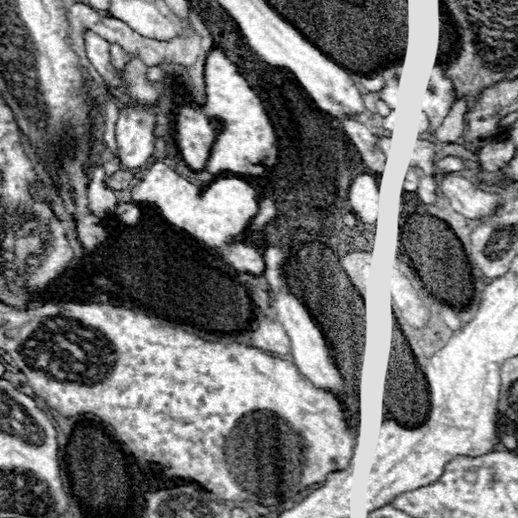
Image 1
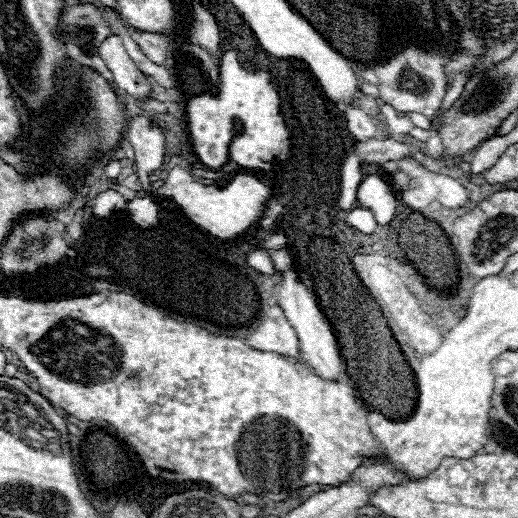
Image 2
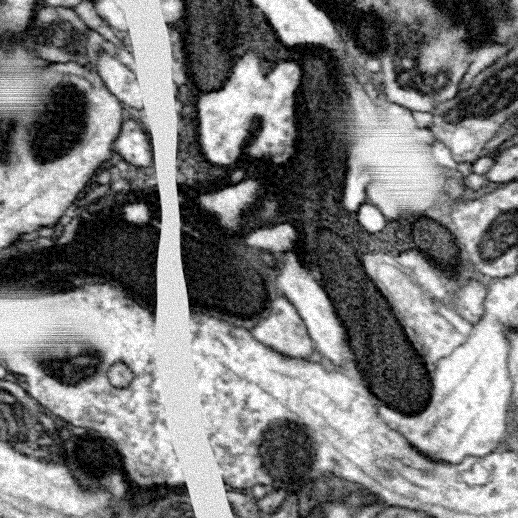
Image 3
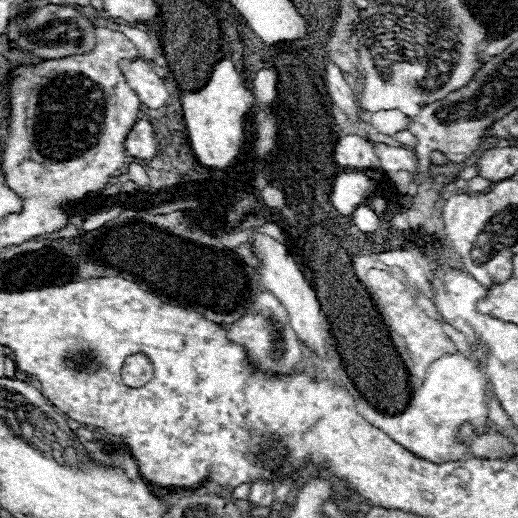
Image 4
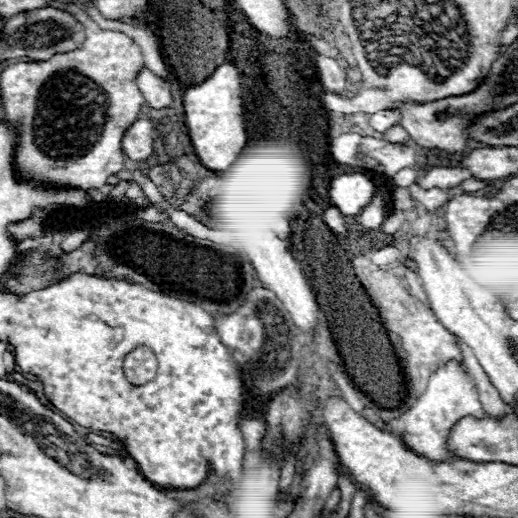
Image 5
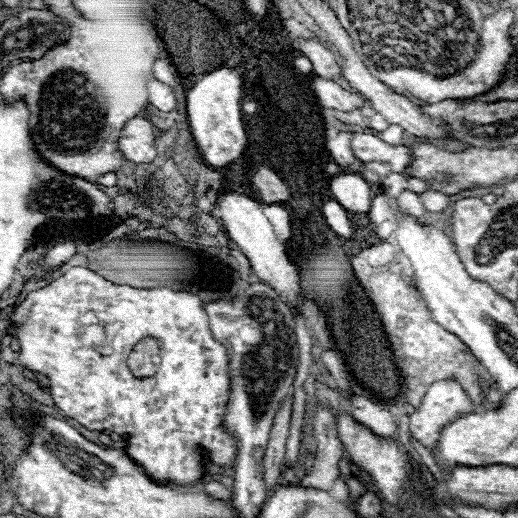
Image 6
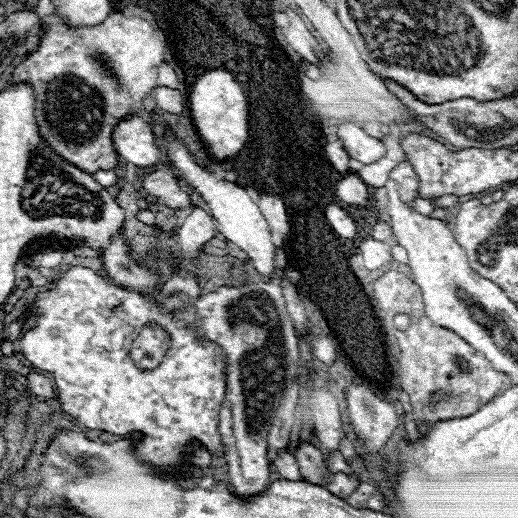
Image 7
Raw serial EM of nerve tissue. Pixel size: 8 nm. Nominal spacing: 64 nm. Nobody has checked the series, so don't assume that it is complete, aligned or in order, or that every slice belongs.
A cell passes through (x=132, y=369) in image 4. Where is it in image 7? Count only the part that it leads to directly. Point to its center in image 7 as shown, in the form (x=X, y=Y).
(x=148, y=351)

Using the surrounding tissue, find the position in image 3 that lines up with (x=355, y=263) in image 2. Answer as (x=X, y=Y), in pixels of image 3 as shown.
(x=364, y=261)

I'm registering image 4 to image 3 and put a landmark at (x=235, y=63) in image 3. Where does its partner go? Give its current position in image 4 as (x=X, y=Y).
(x=216, y=66)

